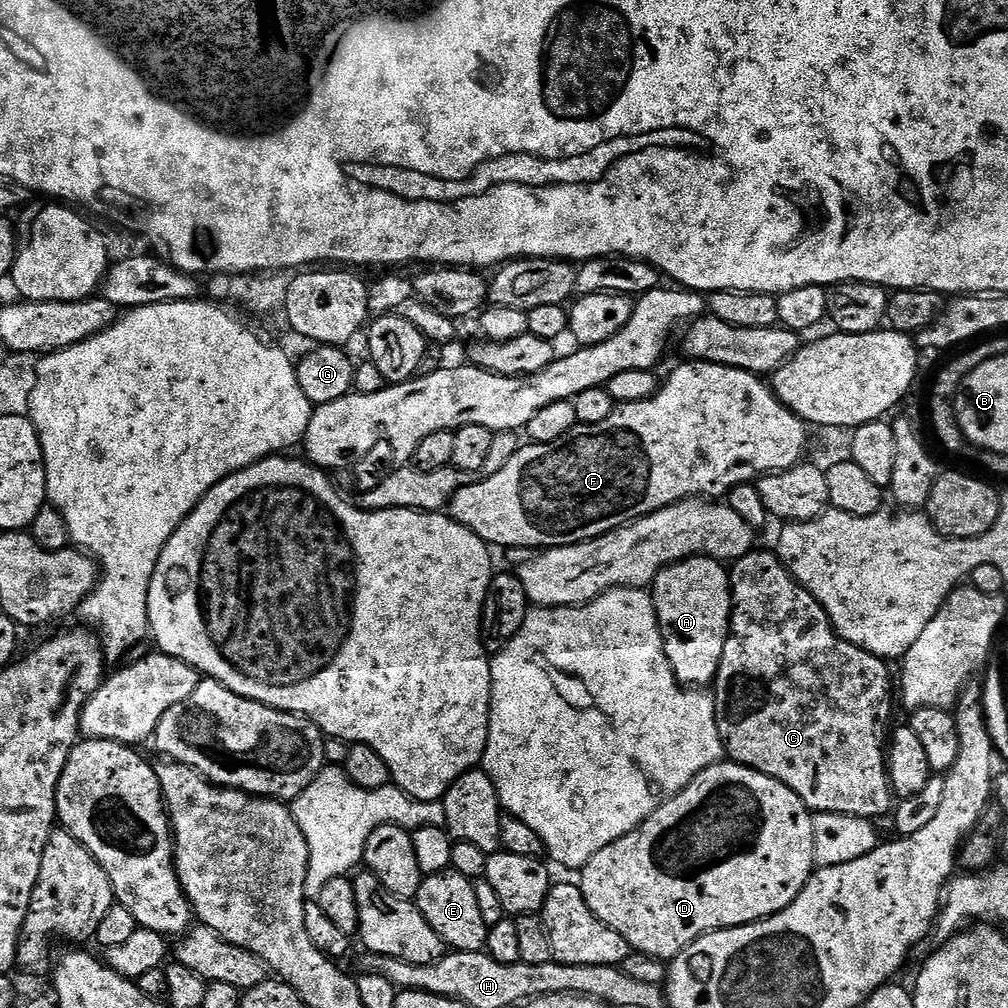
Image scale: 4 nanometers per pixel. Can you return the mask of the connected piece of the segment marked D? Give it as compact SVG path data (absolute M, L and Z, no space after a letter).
M735 762L711 764L709 768L702 770L702 774L695 776L673 800L666 801L653 816L647 816L640 827L635 828L630 835L623 836L610 846L598 850L598 854L590 858L588 865L579 869L578 883L586 898L586 906L590 906L590 910L594 910L596 917L606 922L606 926L610 926L610 930L618 930L618 934L626 938L633 952L653 956L655 960L671 962L676 959L678 953L686 950L686 946L690 946L707 932L716 932L719 928L737 928L743 924L753 924L755 920L764 920L767 916L786 910L786 906L796 901L798 894L808 884L808 879L812 877L817 867L814 858L812 817L813 813L802 802L802 798L798 798L798 794L790 790L790 786L758 770L748 768L744 764Z

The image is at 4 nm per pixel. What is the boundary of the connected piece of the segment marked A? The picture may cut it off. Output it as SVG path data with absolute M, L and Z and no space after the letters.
M692 556L662 569L650 585L658 626L670 658L670 666L681 686L704 690L715 681L722 650L732 627L732 581L727 567L711 556Z

